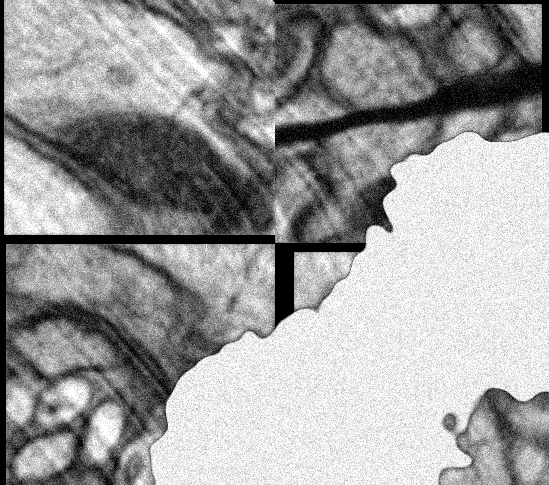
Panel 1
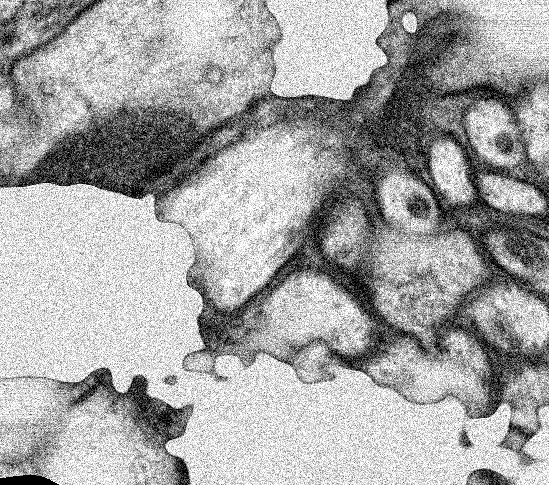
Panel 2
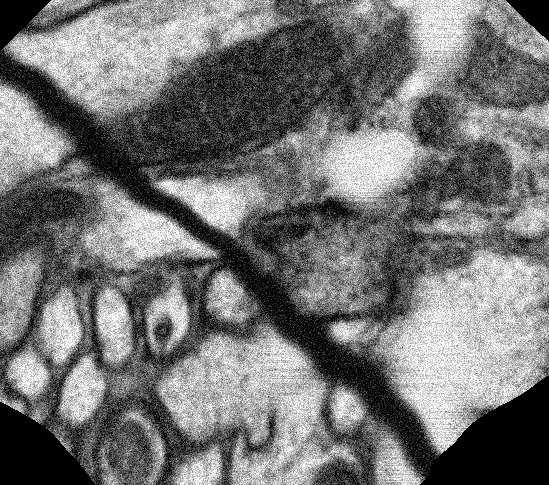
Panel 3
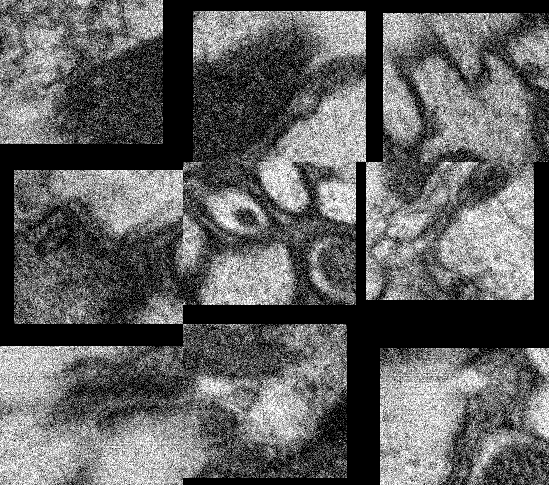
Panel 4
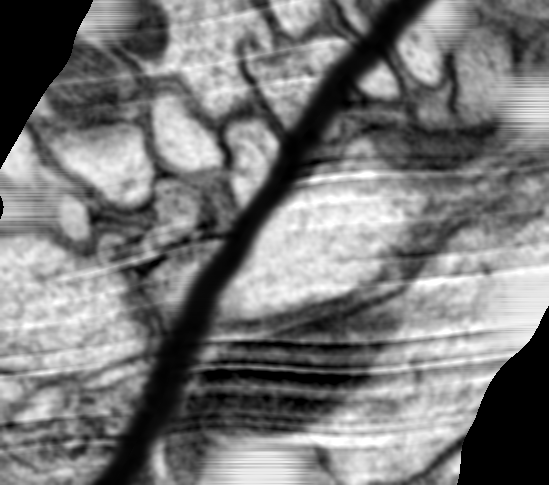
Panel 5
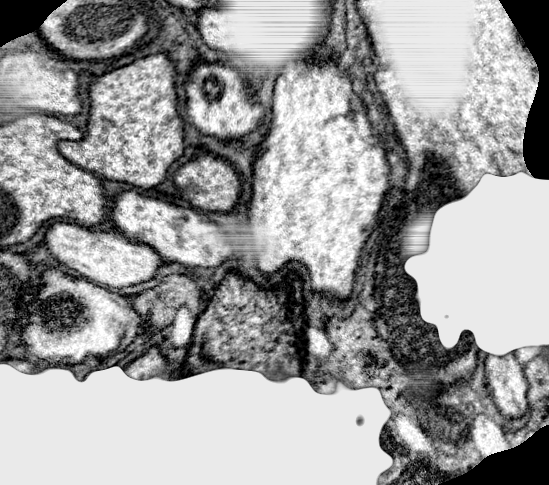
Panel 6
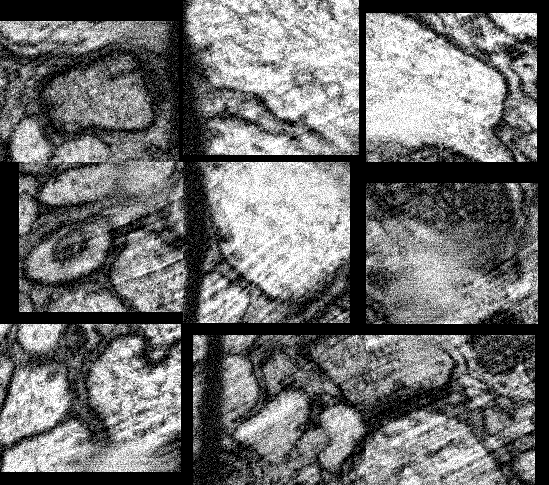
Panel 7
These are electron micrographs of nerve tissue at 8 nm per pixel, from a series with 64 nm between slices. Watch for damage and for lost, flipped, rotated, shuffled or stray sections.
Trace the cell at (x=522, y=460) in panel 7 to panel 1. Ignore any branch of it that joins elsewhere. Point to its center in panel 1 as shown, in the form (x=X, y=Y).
(x=538, y=419)

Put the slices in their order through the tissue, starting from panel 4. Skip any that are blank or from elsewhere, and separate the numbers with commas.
4, 3, 6, 5, 1, 2, 7

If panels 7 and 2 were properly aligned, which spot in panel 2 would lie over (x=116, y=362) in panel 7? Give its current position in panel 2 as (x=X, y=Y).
(x=460, y=354)

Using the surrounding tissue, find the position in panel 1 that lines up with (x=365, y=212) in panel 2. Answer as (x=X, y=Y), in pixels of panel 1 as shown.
(x=461, y=17)

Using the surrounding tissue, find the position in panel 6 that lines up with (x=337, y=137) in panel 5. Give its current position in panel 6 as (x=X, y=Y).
(x=264, y=116)

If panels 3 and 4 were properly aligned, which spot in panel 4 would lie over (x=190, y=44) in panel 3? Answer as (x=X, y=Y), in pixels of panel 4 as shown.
(x=151, y=25)

